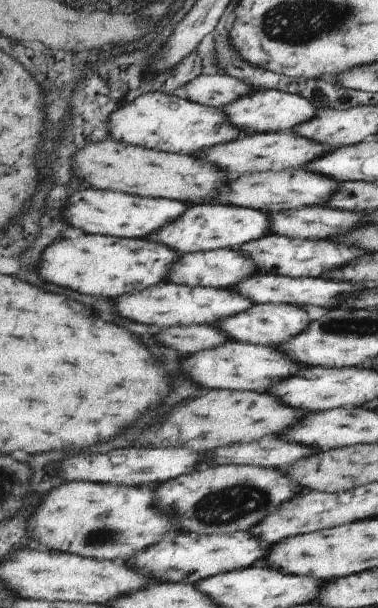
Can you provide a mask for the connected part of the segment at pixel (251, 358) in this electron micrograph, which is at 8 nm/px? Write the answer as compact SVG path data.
M228 340L218 347L186 357L186 363L182 361L182 369L192 381L208 389L248 389L264 393L268 385L274 385L294 375L300 369L300 364L294 363L293 358L283 354L276 346Z

